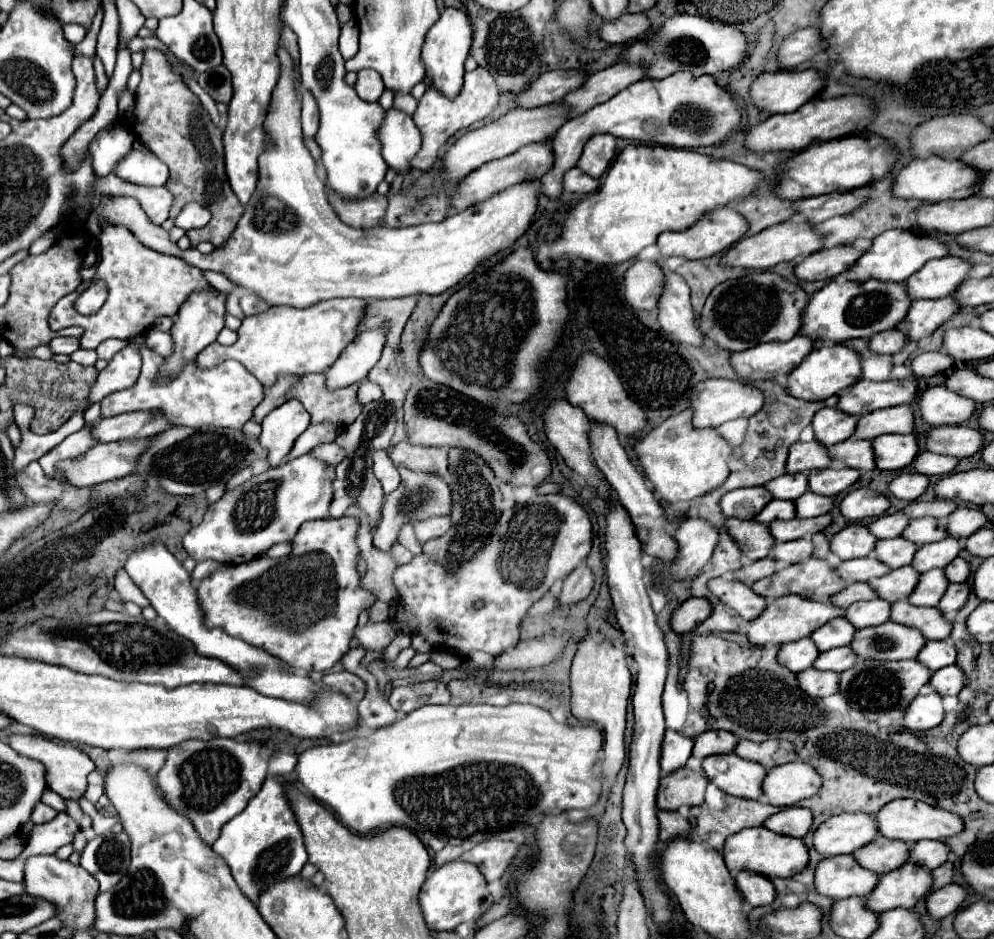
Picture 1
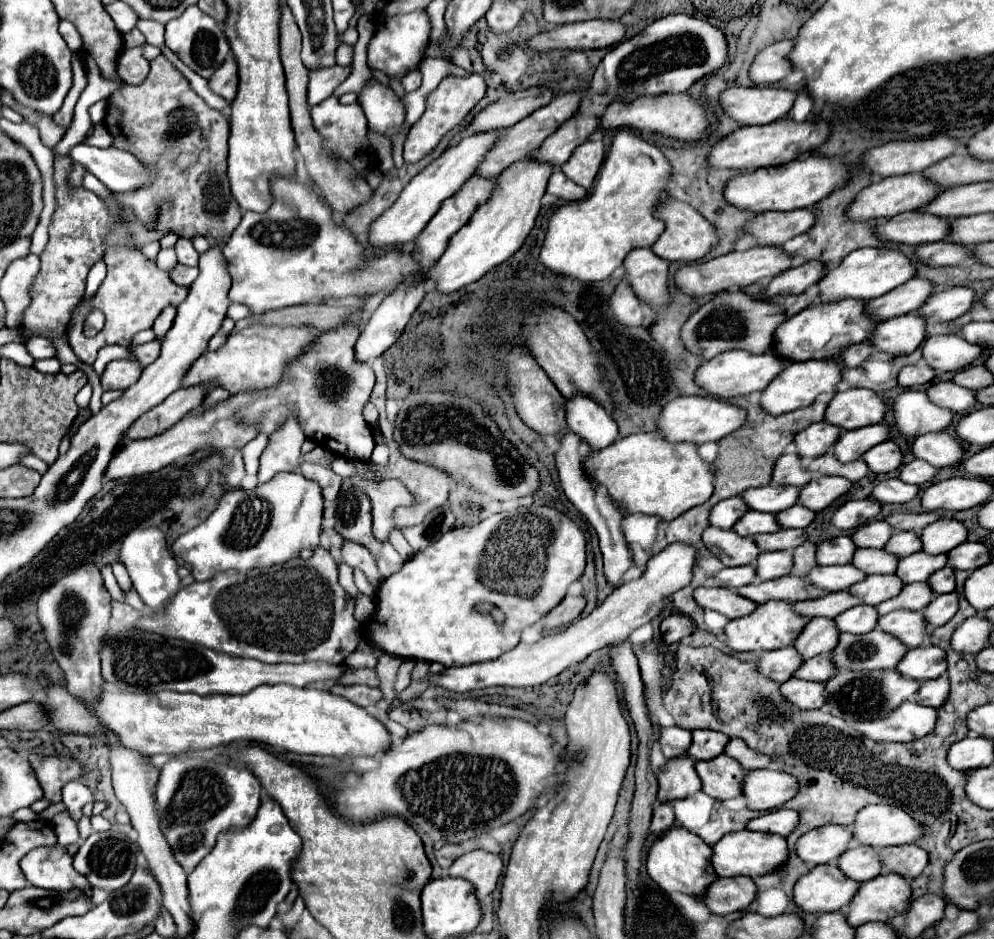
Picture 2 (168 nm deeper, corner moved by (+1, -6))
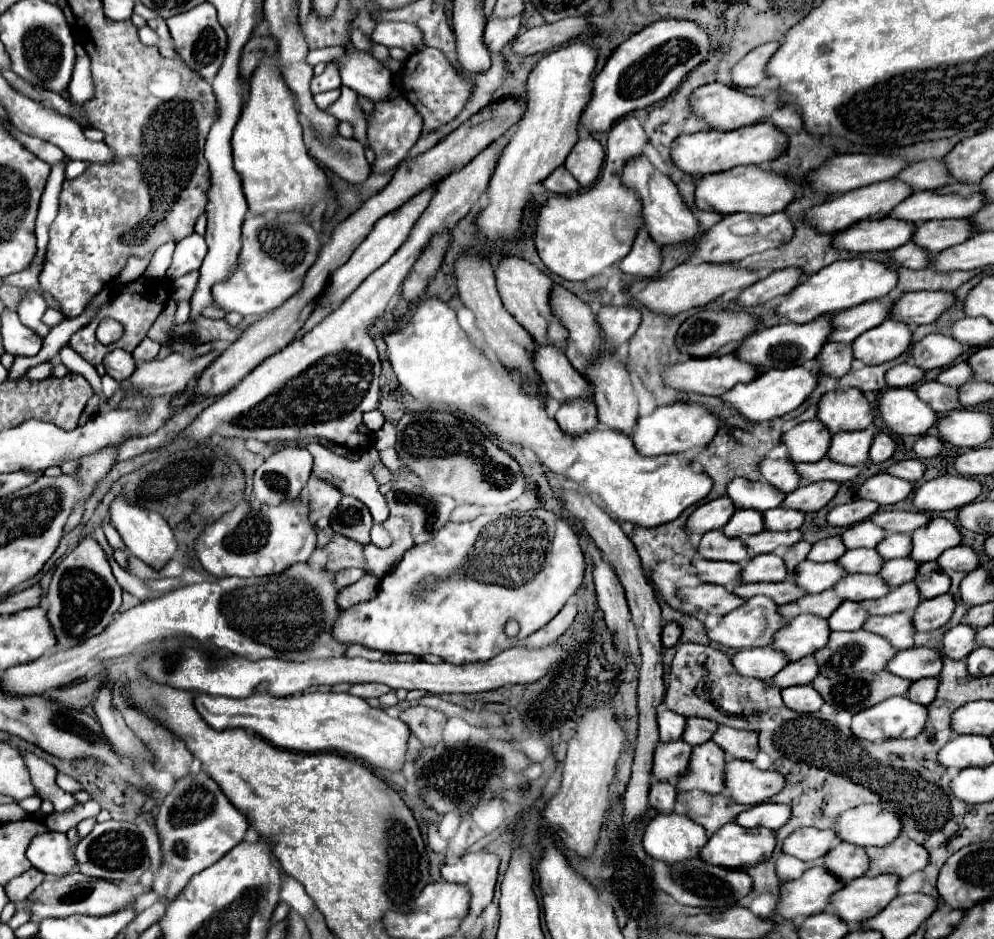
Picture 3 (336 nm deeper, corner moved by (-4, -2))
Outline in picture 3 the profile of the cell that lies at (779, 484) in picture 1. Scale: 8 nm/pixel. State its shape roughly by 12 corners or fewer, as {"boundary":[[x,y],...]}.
{"boundary":[[732,478],[726,496],[736,508],[764,512],[784,494],[766,482]]}

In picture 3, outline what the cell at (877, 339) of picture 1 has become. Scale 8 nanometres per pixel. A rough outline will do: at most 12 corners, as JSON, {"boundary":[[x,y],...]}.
{"boundary":[[824,344],[818,372],[842,378],[854,356],[850,344]]}

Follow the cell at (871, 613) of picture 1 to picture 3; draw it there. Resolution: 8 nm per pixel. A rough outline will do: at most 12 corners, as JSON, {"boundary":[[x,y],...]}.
{"boundary":[[842,602],[828,618],[830,630],[860,630],[868,614]]}

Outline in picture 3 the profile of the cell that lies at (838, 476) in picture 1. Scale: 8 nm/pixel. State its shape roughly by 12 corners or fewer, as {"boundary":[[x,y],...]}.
{"boundary":[[816,482],[786,494],[782,506],[816,512],[840,484]]}

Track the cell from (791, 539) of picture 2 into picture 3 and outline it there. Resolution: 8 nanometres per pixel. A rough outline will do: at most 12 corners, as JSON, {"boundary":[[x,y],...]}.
{"boundary":[[800,530],[768,532],[748,536],[744,544],[750,556],[792,546]]}

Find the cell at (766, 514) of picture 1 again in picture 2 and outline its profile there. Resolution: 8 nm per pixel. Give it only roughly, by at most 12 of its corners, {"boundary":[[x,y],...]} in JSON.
{"boundary":[[749,512],[733,530],[741,536],[777,532],[773,512]]}

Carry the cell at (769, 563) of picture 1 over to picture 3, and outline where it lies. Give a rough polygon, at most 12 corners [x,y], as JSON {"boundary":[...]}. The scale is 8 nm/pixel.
{"boundary":[[692,560],[700,582],[730,584],[740,576],[740,564]]}

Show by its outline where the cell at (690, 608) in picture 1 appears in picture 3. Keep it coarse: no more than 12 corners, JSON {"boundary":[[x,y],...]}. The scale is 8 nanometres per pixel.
{"boundary":[[674,622],[662,630],[662,644],[676,646],[682,630]]}

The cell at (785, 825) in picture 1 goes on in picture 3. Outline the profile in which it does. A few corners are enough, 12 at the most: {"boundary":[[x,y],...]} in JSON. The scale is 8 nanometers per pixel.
{"boundary":[[756,804],[740,816],[742,828],[778,830],[792,810],[786,804]]}

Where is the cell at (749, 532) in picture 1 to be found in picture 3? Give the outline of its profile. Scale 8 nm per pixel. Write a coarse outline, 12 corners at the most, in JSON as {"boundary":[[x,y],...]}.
{"boundary":[[706,532],[696,552],[706,560],[746,564],[742,540]]}

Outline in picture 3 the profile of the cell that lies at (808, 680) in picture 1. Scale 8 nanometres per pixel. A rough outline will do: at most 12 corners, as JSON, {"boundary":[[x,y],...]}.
{"boundary":[[810,684],[784,688],[794,712],[816,712],[824,702]]}

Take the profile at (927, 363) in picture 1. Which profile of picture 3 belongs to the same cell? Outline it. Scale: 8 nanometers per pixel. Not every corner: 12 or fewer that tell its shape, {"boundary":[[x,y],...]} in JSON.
{"boundary":[[896,364],[886,372],[890,388],[906,388],[924,376],[914,364]]}

